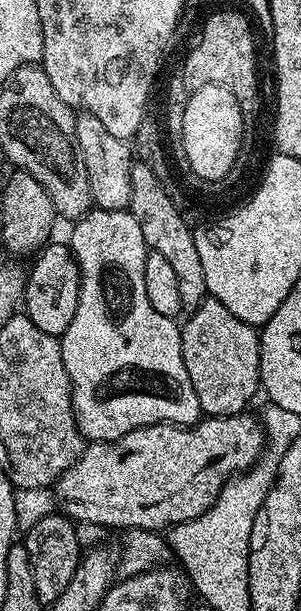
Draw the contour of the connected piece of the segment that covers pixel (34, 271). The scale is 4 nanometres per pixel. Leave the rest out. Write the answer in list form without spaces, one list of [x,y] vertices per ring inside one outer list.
[[[67,243],[45,244],[32,262],[27,273],[27,284],[22,301],[23,311],[30,318],[30,322],[38,326],[38,330],[59,338],[64,335],[66,326],[70,326],[70,321],[74,318],[74,310],[78,310],[80,267],[76,265],[76,258]]]

